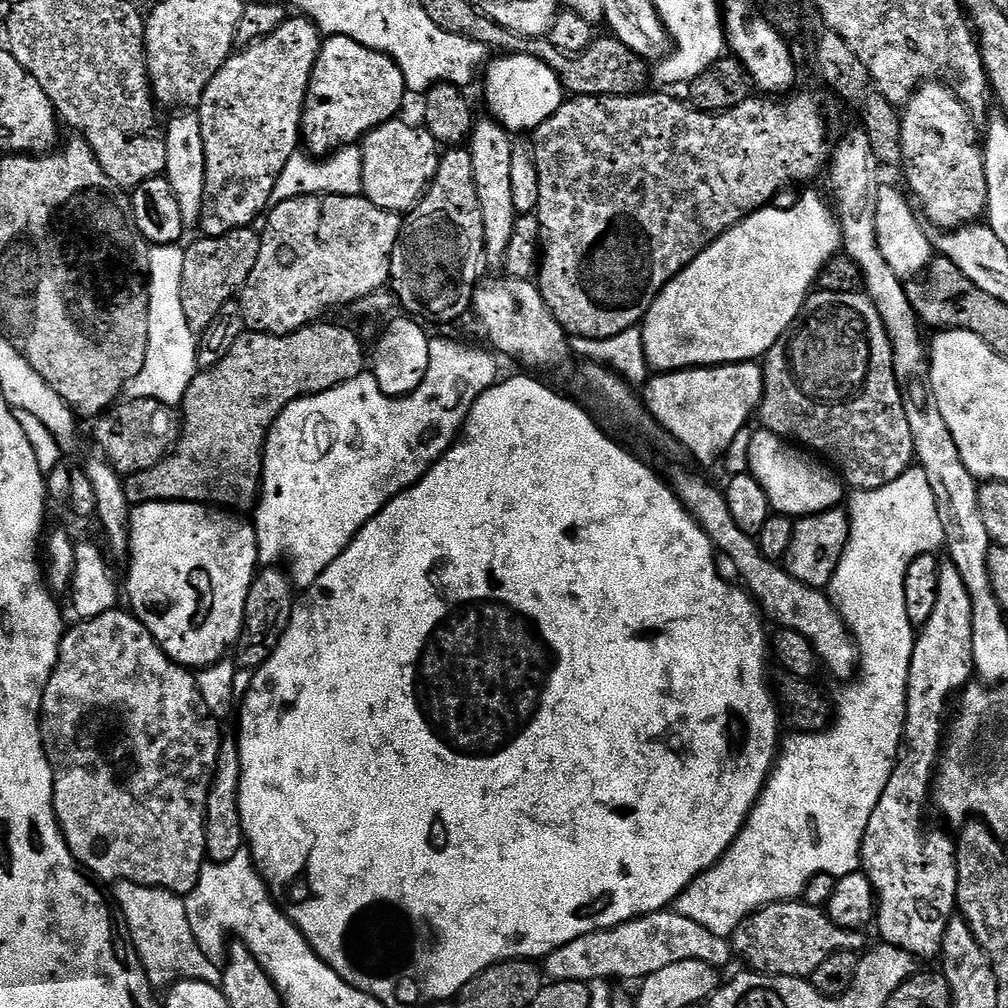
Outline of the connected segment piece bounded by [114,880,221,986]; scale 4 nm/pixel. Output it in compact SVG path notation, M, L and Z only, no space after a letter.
M117 880L114 884L114 899L134 950L153 986L171 986L178 980L201 980L219 985L221 969L198 946L194 930L190 930L190 918L186 918L184 900L165 888L152 888L148 884L135 884L129 880Z

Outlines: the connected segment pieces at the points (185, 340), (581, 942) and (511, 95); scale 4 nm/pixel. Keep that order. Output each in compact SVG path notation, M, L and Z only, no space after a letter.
M161 244L146 256L146 287L148 289L148 345L142 370L128 383L126 392L133 400L156 400L169 406L183 405L190 382L196 377L198 336L190 330L182 311L182 262L184 248Z
M665 910L639 916L613 928L591 932L582 938L574 938L574 942L566 942L549 956L543 957L542 972L549 981L558 982L640 982L645 976L658 974L658 970L666 966L674 966L674 962L691 960L706 962L711 968L720 970L723 964L734 960L734 949L725 937L706 930L706 926L698 926L698 922L690 922L690 918L682 918L682 914L675 910Z
M506 54L498 58L496 61L493 59L485 71L489 115L509 133L534 132L537 126L552 117L564 104L564 86L550 66L533 56Z

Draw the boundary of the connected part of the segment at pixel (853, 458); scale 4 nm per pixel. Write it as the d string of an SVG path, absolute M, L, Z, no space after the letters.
M813 291L809 295L808 301L805 302L803 310L798 314L796 321L785 330L782 338L778 338L778 342L774 342L774 346L768 351L768 355L763 357L762 367L764 370L764 397L761 398L758 409L758 420L764 423L761 425L767 431L778 434L782 439L795 442L797 445L819 454L825 461L831 462L838 469L839 475L849 489L867 490L878 486L886 486L886 482L894 482L894 478L905 475L908 469L913 467L916 458L914 438L910 434L910 422L906 422L904 393L900 387L899 380L896 378L890 338L888 337L886 326L878 314L878 310L872 305L872 299L863 291Z

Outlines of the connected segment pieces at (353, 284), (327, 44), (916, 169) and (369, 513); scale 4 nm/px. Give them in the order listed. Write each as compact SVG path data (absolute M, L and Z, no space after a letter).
M316 195L300 196L290 198L280 205L273 207L267 213L263 221L264 228L260 232L260 249L258 250L258 262L254 262L254 270L250 270L250 278L245 282L244 287L238 293L238 303L240 306L240 319L244 321L245 329L253 332L269 332L272 336L285 336L288 332L297 332L308 324L319 321L320 316L327 308L336 308L339 304L355 305L356 301L366 298L372 292L381 291L389 283L390 262L394 254L394 246L398 242L400 233L401 217L395 212L387 212L374 202L365 200L363 195L359 196L334 196L334 195Z
M327 37L321 43L304 99L304 113L300 119L303 147L313 157L323 158L363 141L378 125L401 115L404 96L402 70L386 53L359 45L353 38Z
M925 82L912 93L902 112L903 163L908 164L908 184L911 195L924 203L928 216L940 226L964 226L976 222L988 211L988 191L986 190L986 166L982 136L976 133L973 113L963 104L956 93L943 82Z
M437 338L431 341L429 350L429 369L426 370L425 378L412 393L406 396L399 399L390 397L382 392L372 374L362 374L358 378L350 378L325 392L319 392L313 396L301 396L299 400L293 400L286 406L286 410L282 410L280 417L272 423L272 428L268 432L268 441L264 443L264 475L260 482L260 499L256 501L254 509L256 541L260 564L276 566L281 563L280 559L284 559L288 563L286 571L297 589L309 588L347 550L352 539L388 505L389 500L394 499L400 492L413 488L431 470L433 464L456 443L464 424L468 421L474 402L487 388L497 383L501 375L500 368L496 365L497 357L491 351L488 353L480 348L463 348L456 340L437 340Z

